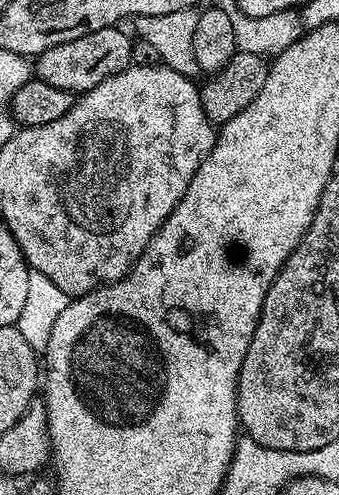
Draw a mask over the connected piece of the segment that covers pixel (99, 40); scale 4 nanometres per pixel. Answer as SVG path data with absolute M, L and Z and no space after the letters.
M115 26L94 30L84 37L74 38L73 41L62 42L61 45L51 46L50 49L35 57L35 79L46 82L50 86L58 86L58 90L66 90L73 94L83 94L94 90L98 82L106 82L114 74L126 70L133 63L133 37Z

